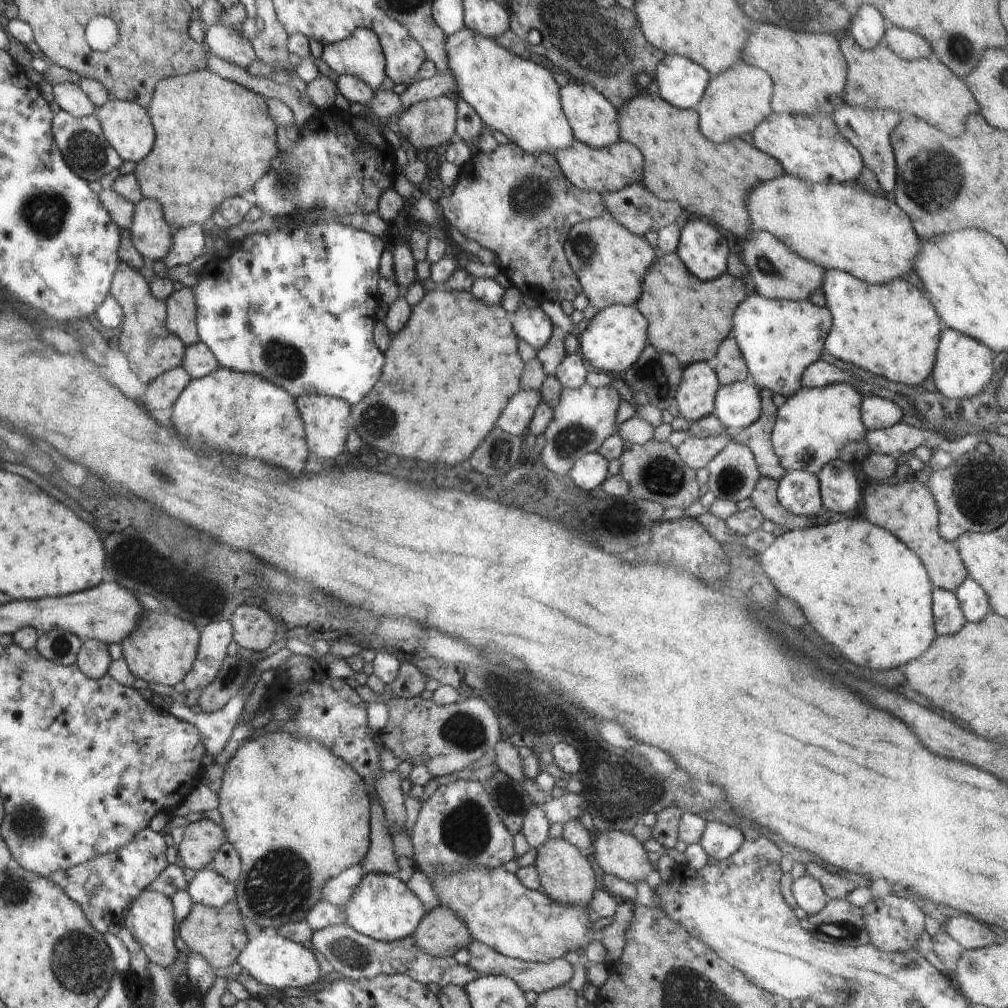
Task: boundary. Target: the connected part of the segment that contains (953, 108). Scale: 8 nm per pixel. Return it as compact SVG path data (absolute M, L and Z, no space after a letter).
M848 32L840 40L840 48L847 60L843 99L850 106L892 109L902 115L914 115L944 134L960 134L964 130L964 118L978 112L979 104L964 80L936 58L934 62L928 58L909 61L900 58L885 43L864 50Z

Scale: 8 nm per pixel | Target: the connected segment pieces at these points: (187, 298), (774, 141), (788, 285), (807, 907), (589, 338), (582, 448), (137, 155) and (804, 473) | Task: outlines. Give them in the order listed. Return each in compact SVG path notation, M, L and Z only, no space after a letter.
M184 285L165 301L168 303L168 330L178 335L186 347L198 343L198 304L195 302L194 290Z
M774 113L756 126L752 140L759 151L780 160L788 174L811 183L857 183L865 167L860 152L834 126L832 114L820 114L813 119L806 115Z
M754 232L745 240L743 247L741 258L749 268L747 279L751 291L760 296L779 301L801 301L807 299L816 289L822 289L825 269L794 254L772 234Z
M808 874L794 879L791 890L798 906L808 915L819 913L830 899L822 885Z
M608 305L589 320L589 325L580 333L578 352L589 365L589 368L612 376L630 368L648 343L646 334L648 321L644 315L632 305Z
M584 383L577 389L563 387L560 402L553 409L553 417L545 430L546 445L540 453L544 466L560 476L566 476L575 462L586 453L595 453L606 438L618 434L616 417L621 396L616 387L593 387Z
M110 98L98 108L95 115L99 118L103 133L107 135L107 141L125 161L140 162L151 152L154 146L154 123L148 110L139 103Z
M807 470L788 471L779 480L778 500L794 515L815 518L825 510L817 475Z

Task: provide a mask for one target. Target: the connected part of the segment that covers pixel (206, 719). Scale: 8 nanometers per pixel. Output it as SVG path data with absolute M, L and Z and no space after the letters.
M242 690L234 695L224 708L211 713L192 712L183 698L169 700L169 702L172 715L197 726L201 737L204 738L204 744L214 760L228 744L232 731L239 723L238 718L245 712Z

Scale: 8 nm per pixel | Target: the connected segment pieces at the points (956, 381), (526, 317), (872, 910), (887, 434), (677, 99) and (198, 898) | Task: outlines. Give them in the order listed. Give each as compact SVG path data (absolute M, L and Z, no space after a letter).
M944 327L940 333L935 363L931 372L936 388L949 399L970 398L978 394L992 376L992 360L995 355L979 340Z
M520 303L515 313L510 316L510 321L517 337L536 349L542 348L553 333L552 321L540 306L528 308Z
M890 894L884 898L874 897L862 909L869 942L878 950L895 953L917 948L918 938L925 930L925 918L920 907L910 898Z
M903 420L888 429L869 431L867 442L873 452L892 454L893 452L912 452L918 446L926 448L939 448L951 455L958 455L972 450L972 436L962 435L960 440L947 439L938 431L928 428L917 428L908 425Z
M665 55L655 72L659 96L676 108L694 108L706 87L711 74L697 62L680 55Z
M211 867L200 869L189 882L187 891L194 903L224 908L228 903L235 902L236 882L212 870Z

